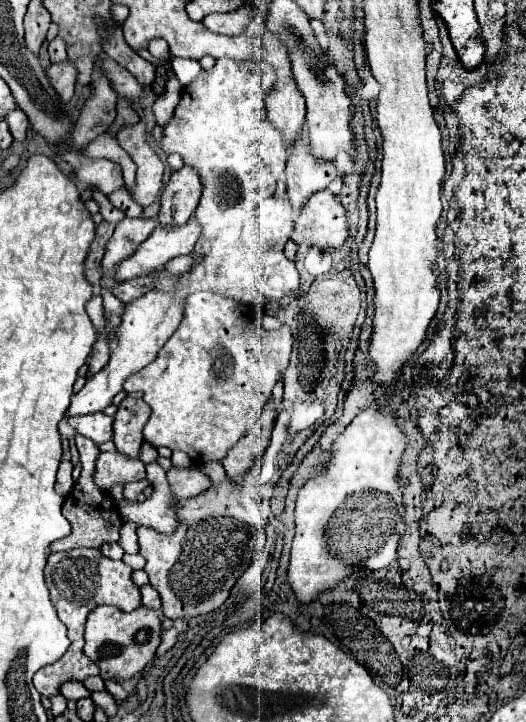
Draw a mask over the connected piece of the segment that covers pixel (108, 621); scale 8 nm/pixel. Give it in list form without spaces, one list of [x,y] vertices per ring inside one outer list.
[[[111,605],[95,607],[85,623],[85,655],[97,663],[101,669],[101,677],[107,681],[123,683],[137,673],[141,673],[147,665],[153,663],[155,651],[161,641],[161,615],[155,609],[137,607],[131,613],[119,611]]]

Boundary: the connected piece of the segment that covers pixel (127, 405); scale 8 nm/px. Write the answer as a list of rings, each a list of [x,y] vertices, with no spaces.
[[[125,397],[115,413],[113,443],[129,457],[137,457],[144,442],[143,428],[151,411],[143,399]]]

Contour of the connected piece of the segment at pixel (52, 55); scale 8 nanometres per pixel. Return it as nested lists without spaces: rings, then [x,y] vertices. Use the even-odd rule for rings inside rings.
[[[55,37],[49,43],[49,59],[51,63],[65,63],[67,61],[67,51],[65,51],[65,41]]]

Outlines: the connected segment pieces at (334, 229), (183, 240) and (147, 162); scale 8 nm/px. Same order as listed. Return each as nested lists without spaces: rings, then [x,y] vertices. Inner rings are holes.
[[[325,189],[309,197],[301,209],[291,239],[299,245],[331,249],[341,247],[347,239],[347,213],[337,197]]]
[[[189,221],[183,227],[157,225],[149,239],[145,239],[145,243],[141,243],[141,247],[129,255],[129,259],[123,259],[117,265],[113,279],[117,279],[117,283],[123,283],[133,277],[155,273],[173,257],[189,255],[199,235],[201,227],[195,221]]]
[[[139,121],[133,127],[125,127],[117,133],[117,143],[121,149],[129,153],[129,157],[137,165],[135,175],[135,187],[133,187],[133,199],[139,201],[139,205],[147,207],[155,201],[155,197],[161,193],[161,177],[165,171],[165,163],[157,157],[157,153],[147,143],[145,123]]]

